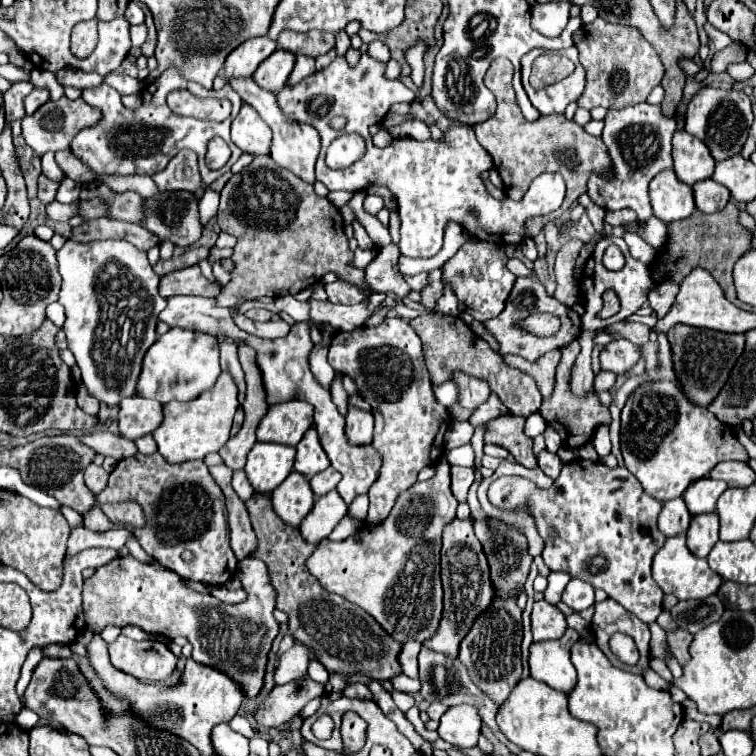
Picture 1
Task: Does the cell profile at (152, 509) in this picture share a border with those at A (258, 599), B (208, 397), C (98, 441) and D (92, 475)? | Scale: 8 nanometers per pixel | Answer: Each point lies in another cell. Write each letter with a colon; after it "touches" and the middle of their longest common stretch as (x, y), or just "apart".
A: touches (169, 569)
B: touches (176, 463)
C: touches (127, 457)
D: touches (106, 485)

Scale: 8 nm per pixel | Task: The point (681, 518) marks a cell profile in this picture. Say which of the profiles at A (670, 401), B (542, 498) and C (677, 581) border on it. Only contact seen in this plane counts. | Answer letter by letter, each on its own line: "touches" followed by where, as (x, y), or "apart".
A: touches (671, 499)
B: touches (657, 523)
C: touches (676, 534)

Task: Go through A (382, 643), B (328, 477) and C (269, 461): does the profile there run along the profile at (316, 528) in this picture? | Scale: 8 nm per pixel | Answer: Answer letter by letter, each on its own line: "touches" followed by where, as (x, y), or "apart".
A: touches (304, 538)
B: touches (325, 493)
C: apart

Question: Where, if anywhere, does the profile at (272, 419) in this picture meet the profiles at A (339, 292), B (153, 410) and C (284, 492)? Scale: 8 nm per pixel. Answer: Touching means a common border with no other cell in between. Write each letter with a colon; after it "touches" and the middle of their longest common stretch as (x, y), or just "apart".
A: apart
B: apart
C: apart

